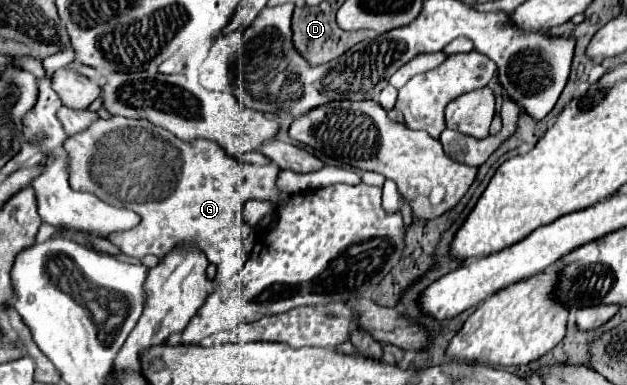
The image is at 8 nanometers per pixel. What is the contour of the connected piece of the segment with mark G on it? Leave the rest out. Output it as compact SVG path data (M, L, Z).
M98 119L84 131L68 137L62 149L68 157L68 171L74 191L88 191L104 203L132 209L142 217L138 227L110 237L110 241L118 245L124 255L136 259L142 259L144 255L164 257L182 243L194 243L208 257L208 261L218 267L218 281L224 281L238 273L244 267L254 245L252 227L244 221L236 221L236 211L242 209L244 203L250 199L270 201L274 207L282 207L290 199L290 195L280 191L276 185L280 173L276 165L240 163L236 159L230 159L216 143L204 139L188 145L166 129L148 123L146 119Z

